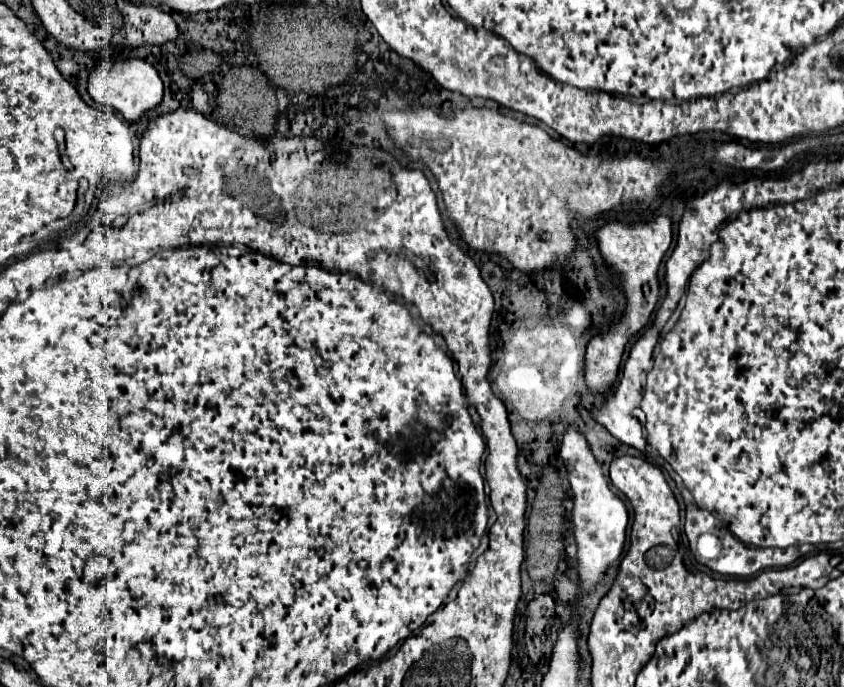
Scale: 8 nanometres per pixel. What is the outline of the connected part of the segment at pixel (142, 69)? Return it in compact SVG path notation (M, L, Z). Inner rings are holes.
M121 57L117 61L103 59L95 65L95 69L89 73L89 95L103 103L113 107L115 111L123 113L127 121L137 121L143 113L157 107L163 99L163 81L159 79L159 73L151 63L139 57Z

